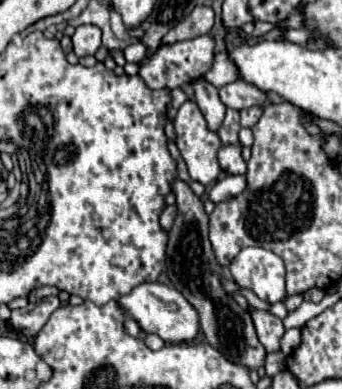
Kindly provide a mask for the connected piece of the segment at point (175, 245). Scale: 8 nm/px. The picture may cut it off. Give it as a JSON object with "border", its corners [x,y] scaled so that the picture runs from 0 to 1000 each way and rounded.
{"border":[[[506,463],[500,488],[512,499],[518,524],[518,555],[506,571],[506,586],[494,591],[494,622],[488,622],[488,710],[506,725],[506,735],[558,776],[558,787],[582,802],[582,828],[599,853],[599,874],[635,895],[664,925],[716,941],[728,951],[757,951],[775,936],[775,895],[757,884],[734,812],[722,797],[705,797],[652,746],[640,715],[646,715],[646,684],[635,679],[617,622],[611,622],[611,555],[594,540],[594,519],[576,499],[553,483],[535,463]]]}

